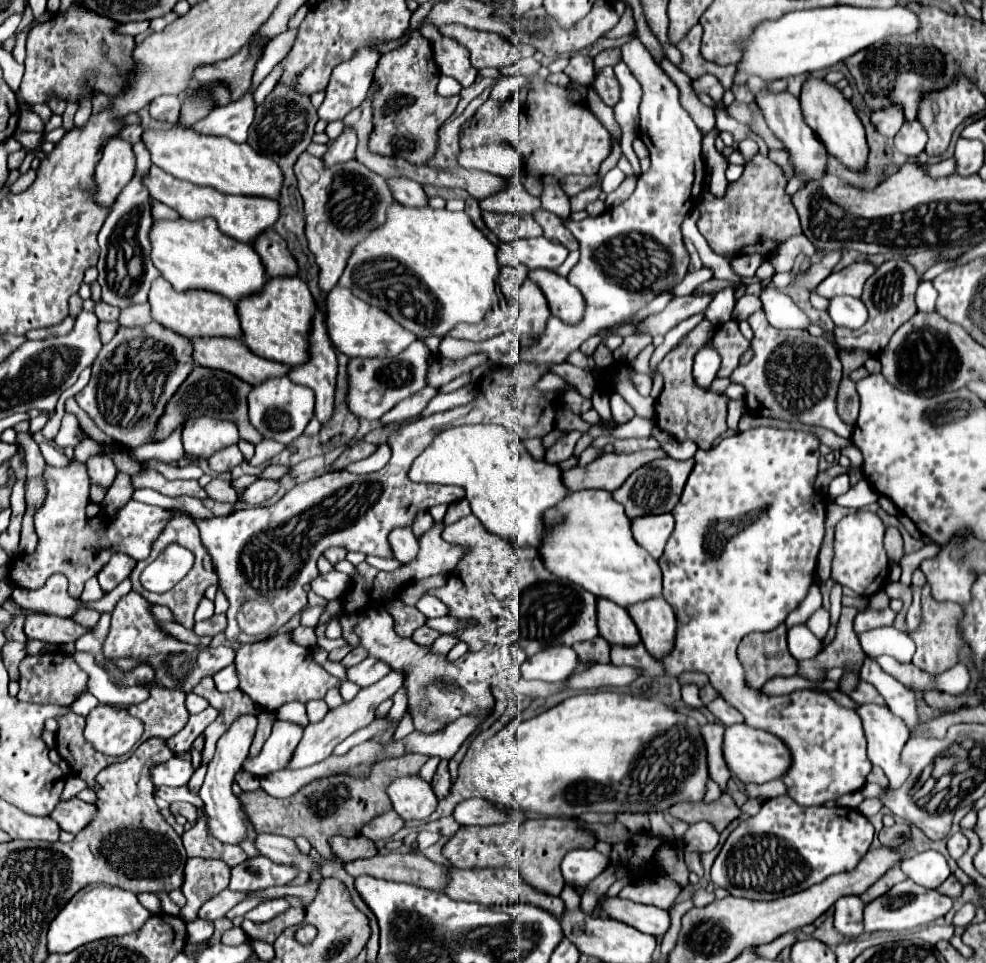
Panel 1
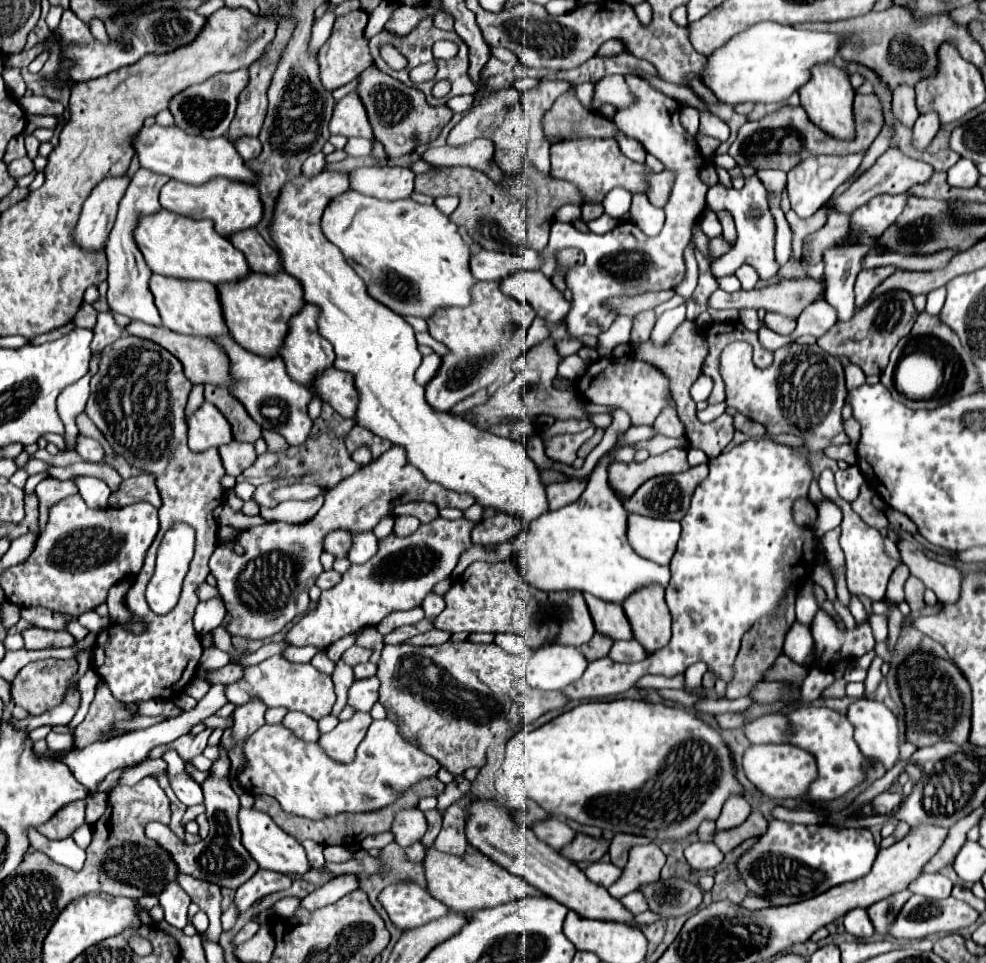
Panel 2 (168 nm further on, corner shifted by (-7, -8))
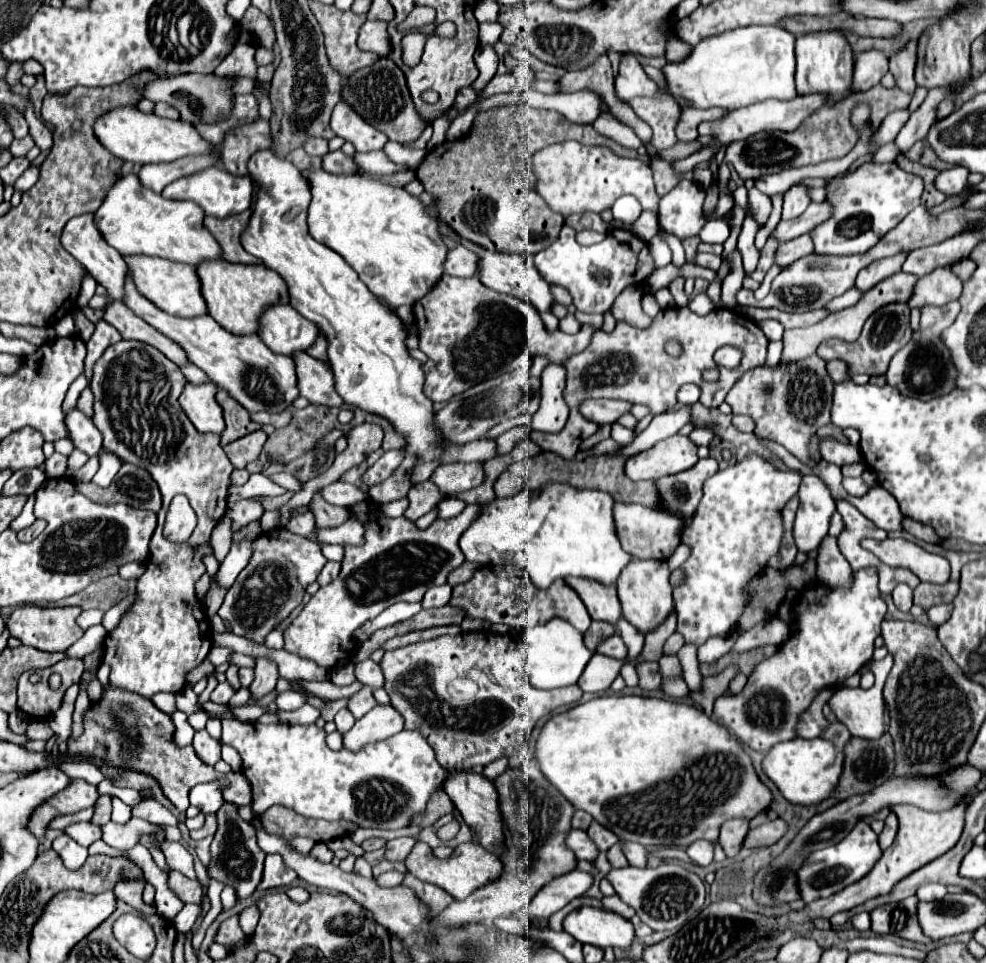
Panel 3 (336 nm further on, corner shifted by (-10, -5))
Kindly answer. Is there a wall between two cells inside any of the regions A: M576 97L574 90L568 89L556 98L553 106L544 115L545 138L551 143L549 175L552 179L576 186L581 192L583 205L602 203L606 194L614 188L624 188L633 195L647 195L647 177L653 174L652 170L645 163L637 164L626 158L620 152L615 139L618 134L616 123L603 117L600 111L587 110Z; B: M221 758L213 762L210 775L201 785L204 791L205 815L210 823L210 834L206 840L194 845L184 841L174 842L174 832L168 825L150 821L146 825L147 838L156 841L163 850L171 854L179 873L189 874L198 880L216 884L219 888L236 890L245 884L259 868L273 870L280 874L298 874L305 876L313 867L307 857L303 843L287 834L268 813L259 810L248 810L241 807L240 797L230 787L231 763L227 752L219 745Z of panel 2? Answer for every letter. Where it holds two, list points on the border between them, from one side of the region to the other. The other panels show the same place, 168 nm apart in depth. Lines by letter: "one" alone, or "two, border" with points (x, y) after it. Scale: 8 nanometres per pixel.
A: two, border (614, 139), (612, 137), (590, 138), (586, 136), (575, 139), (555, 140), (551, 143)
B: two, border (240, 806), (236, 813), (236, 820), (240, 828), (241, 844), (259, 867)

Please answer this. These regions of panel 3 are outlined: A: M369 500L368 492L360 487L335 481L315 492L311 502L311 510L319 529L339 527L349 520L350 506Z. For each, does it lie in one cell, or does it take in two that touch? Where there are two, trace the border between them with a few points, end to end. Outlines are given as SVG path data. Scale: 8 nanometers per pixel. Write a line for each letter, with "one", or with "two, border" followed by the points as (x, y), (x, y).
A: two, border (319, 491), (319, 494), (331, 504), (346, 508)

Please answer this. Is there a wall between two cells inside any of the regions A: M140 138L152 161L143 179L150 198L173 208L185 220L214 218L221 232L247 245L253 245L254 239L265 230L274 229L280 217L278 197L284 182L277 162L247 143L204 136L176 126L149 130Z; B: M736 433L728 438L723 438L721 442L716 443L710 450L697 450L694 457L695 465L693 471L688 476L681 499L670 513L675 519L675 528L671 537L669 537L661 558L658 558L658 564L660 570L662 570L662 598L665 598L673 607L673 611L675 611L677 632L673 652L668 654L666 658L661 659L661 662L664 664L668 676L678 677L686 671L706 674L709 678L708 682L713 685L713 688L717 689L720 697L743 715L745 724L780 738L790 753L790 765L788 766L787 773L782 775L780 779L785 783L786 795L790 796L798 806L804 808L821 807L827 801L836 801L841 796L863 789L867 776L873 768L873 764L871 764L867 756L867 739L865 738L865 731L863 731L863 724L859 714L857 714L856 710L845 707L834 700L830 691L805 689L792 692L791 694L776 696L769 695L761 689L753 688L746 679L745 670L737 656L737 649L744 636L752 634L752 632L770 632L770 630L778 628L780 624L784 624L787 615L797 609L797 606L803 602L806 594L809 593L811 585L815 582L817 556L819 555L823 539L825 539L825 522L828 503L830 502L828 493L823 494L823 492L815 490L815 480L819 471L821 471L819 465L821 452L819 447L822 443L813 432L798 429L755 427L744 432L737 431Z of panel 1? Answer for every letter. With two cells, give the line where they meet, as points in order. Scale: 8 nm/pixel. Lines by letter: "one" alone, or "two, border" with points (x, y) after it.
A: two, border (152, 165), (158, 165), (181, 180), (213, 187), (223, 193), (268, 197), (277, 201)
B: one

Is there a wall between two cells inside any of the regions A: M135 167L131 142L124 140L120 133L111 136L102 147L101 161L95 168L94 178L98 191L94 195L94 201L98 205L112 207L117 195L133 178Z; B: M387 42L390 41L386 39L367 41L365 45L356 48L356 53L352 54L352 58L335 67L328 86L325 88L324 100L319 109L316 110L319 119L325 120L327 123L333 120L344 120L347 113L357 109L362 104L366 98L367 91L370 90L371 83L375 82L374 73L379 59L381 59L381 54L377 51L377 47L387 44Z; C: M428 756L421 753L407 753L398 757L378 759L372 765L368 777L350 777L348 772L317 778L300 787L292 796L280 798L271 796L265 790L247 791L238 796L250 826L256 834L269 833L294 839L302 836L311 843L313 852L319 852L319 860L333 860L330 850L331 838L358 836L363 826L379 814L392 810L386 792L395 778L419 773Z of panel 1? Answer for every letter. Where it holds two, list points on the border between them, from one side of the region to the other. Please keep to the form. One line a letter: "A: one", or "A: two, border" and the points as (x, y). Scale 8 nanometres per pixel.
A: one
B: one
C: one

